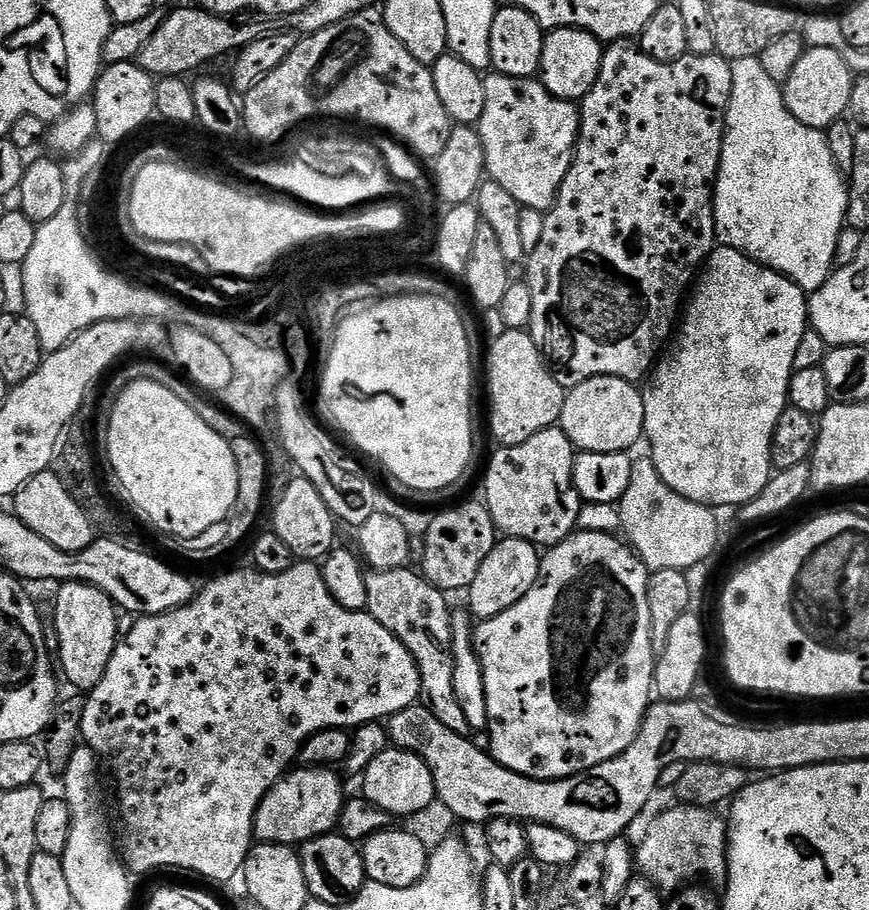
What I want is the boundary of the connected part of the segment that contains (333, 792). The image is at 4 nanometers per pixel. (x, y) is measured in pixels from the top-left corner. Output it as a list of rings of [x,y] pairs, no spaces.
[[[300,766],[300,769],[289,771],[280,777],[268,793],[264,801],[256,811],[254,836],[257,841],[265,844],[287,844],[289,846],[302,846],[307,840],[313,840],[315,836],[329,835],[340,823],[340,811],[346,803],[344,796],[344,784],[335,776],[333,769],[328,766]]]

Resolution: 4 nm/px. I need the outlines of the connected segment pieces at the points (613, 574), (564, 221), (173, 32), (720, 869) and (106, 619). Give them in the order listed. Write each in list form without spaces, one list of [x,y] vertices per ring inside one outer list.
[[[575,531],[571,536],[567,536],[561,544],[553,544],[543,553],[540,562],[540,573],[536,579],[536,585],[530,590],[530,594],[526,594],[526,598],[522,598],[522,602],[514,602],[514,606],[510,606],[510,610],[502,610],[502,614],[498,614],[489,620],[481,620],[474,628],[474,643],[476,645],[476,656],[480,659],[482,666],[482,678],[486,686],[486,710],[488,711],[488,726],[486,735],[488,735],[487,747],[490,749],[490,754],[504,768],[514,770],[523,776],[529,776],[532,780],[565,780],[568,776],[576,776],[579,772],[590,770],[594,766],[598,766],[602,762],[606,762],[610,758],[614,758],[618,754],[622,754],[634,742],[634,738],[640,724],[644,721],[644,715],[647,714],[650,701],[654,696],[652,687],[652,679],[656,673],[656,657],[657,652],[652,648],[652,639],[650,638],[650,602],[648,601],[648,579],[650,570],[645,566],[644,561],[632,551],[631,547],[623,539],[615,540],[615,535],[609,534],[607,531],[600,532],[585,532]]]
[[[612,42],[605,47],[598,78],[592,89],[578,104],[580,133],[576,139],[576,153],[572,155],[572,165],[558,190],[556,201],[552,203],[552,207],[544,217],[542,239],[526,256],[526,269],[528,268],[526,283],[530,286],[531,297],[534,298],[534,310],[530,313],[530,322],[526,331],[531,334],[534,346],[538,346],[545,364],[564,389],[578,386],[595,376],[613,376],[633,382],[643,381],[653,365],[657,363],[666,341],[673,335],[682,301],[698,269],[712,255],[718,244],[712,198],[716,175],[720,169],[720,155],[724,141],[724,115],[728,113],[731,89],[732,65],[719,54],[711,56],[689,54],[669,64],[663,64],[654,62],[654,58],[641,52],[632,42]]]
[[[172,8],[166,22],[158,26],[158,30],[142,46],[138,63],[153,78],[184,78],[187,72],[199,73],[203,64],[224,56],[227,52],[235,53],[265,35],[266,28],[260,24],[243,24],[243,19],[230,16],[219,16],[216,12],[207,12],[204,8]]]
[[[677,803],[675,807],[658,813],[649,822],[640,845],[635,845],[634,864],[639,875],[664,894],[679,892],[686,882],[723,885],[726,879],[725,817],[715,816],[713,809],[697,808],[694,804]]]
[[[69,580],[61,583],[60,588],[56,592],[56,640],[60,643],[60,660],[58,656],[58,664],[64,667],[64,676],[73,684],[76,688],[84,688],[83,690],[91,690],[98,686],[98,682],[102,682],[102,674],[106,674],[106,665],[110,662],[110,658],[114,654],[118,643],[118,631],[116,632],[116,615],[118,615],[118,609],[115,604],[112,603],[112,599],[107,596],[102,590],[98,590],[93,584],[83,584],[77,580]]]

